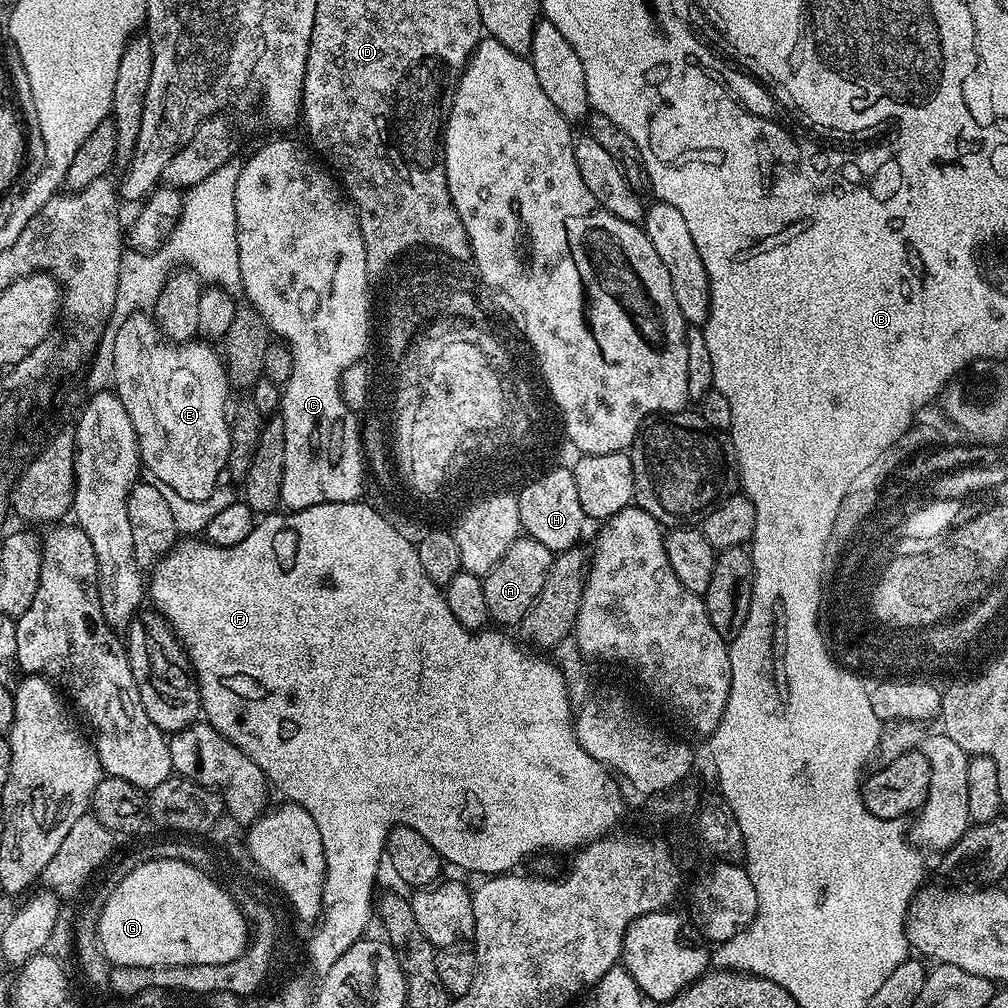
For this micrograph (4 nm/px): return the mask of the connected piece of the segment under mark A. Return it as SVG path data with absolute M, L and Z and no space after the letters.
M526 534L512 543L510 550L502 554L498 566L494 566L494 570L490 570L487 576L483 577L486 606L493 621L519 625L530 606L534 606L538 594L542 594L542 586L546 586L546 574L550 574L553 555L550 550L546 550L546 546L542 546L542 542Z

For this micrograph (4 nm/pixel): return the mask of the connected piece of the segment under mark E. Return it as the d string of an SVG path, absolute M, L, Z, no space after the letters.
M143 311L125 316L110 345L111 379L134 428L141 465L153 481L164 482L183 498L200 502L221 483L230 452L226 411L230 385L223 359L211 343L196 338L183 342L165 338L153 317Z

